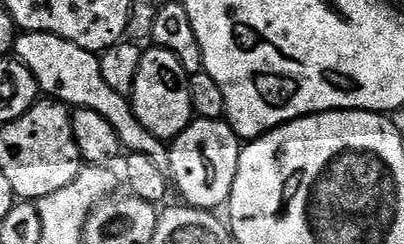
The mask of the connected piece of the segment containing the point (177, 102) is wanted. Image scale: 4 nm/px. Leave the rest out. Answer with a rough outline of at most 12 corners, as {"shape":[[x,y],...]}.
{"shape":[[173,51],[144,52],[129,100],[170,143],[191,126],[190,82]]}

